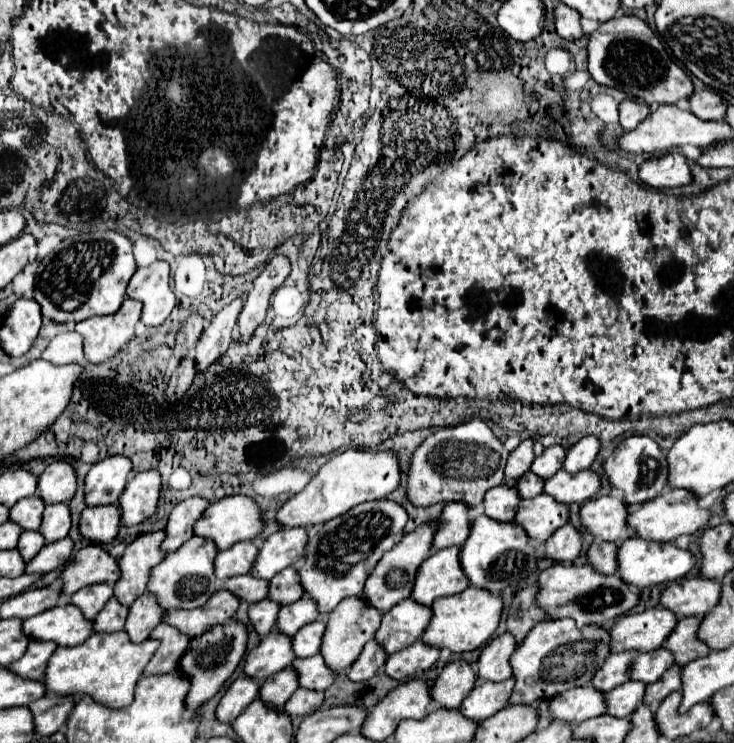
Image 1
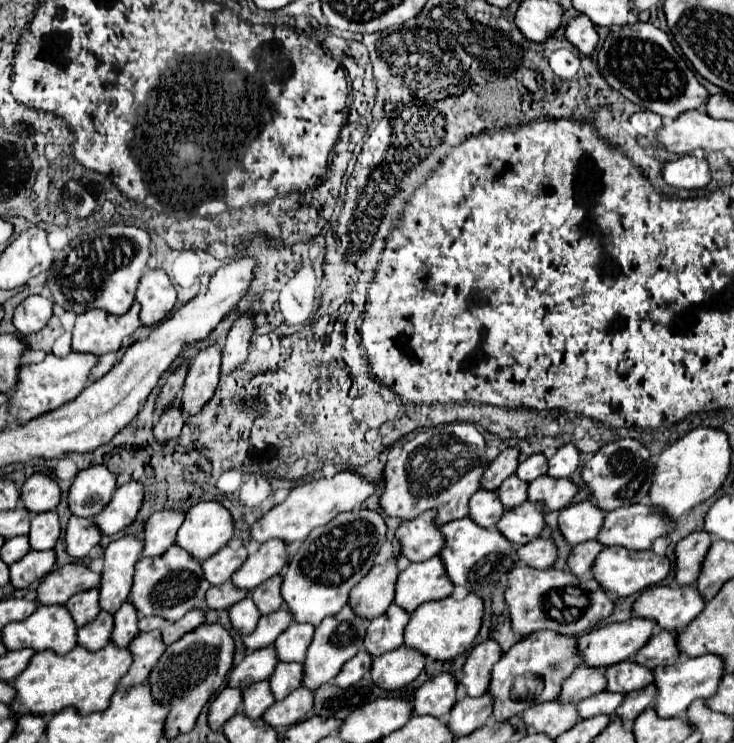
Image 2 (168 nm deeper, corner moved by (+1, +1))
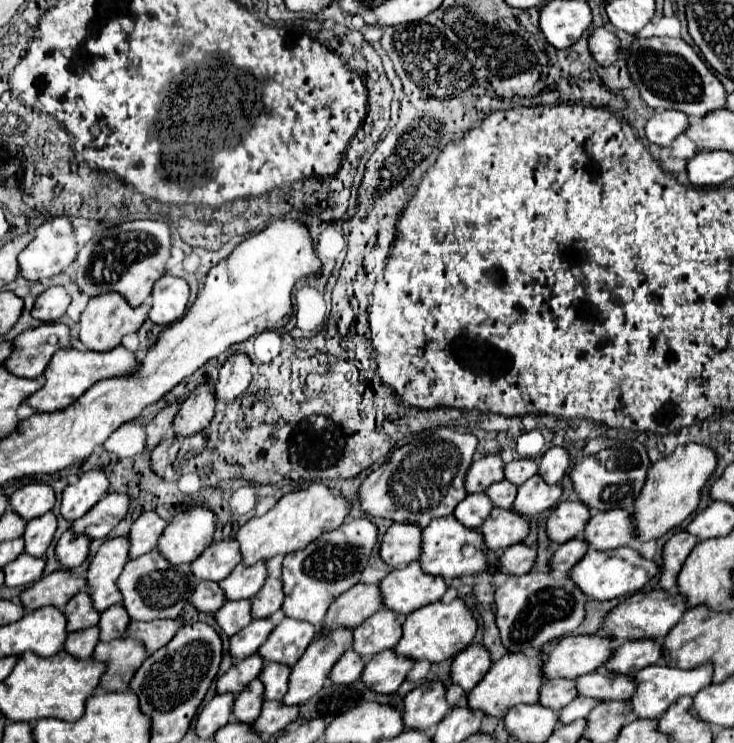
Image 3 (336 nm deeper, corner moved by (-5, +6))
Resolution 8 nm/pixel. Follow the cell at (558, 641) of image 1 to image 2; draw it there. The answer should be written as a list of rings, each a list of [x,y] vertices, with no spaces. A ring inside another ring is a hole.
[[[540,631],[532,633],[528,641],[518,641],[492,669],[492,679],[488,685],[488,695],[494,699],[492,715],[496,721],[508,721],[534,703],[556,699],[556,693],[560,693],[560,681],[570,677],[578,665],[580,657],[576,657],[576,637],[560,637],[558,633]]]

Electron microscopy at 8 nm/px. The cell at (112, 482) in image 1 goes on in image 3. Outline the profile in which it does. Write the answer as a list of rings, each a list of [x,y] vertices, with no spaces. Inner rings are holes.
[[[96,468],[80,474],[78,482],[66,486],[62,492],[62,516],[70,522],[82,518],[94,504],[98,504],[98,500],[102,500],[102,496],[108,494],[108,488],[110,480],[104,470]]]

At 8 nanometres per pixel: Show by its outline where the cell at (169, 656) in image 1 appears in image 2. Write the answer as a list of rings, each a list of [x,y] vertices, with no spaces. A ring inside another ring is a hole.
[[[148,631],[148,633],[138,633],[132,643],[128,645],[128,651],[132,653],[132,665],[128,673],[120,679],[122,687],[134,687],[142,685],[144,677],[148,677],[148,669],[156,665],[160,659],[160,653],[164,653],[166,645],[160,641],[160,633]]]

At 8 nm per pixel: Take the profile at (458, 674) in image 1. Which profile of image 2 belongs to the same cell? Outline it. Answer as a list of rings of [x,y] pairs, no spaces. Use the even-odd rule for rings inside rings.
[[[440,673],[414,691],[412,707],[416,715],[432,715],[444,719],[456,703],[456,679],[450,673]]]

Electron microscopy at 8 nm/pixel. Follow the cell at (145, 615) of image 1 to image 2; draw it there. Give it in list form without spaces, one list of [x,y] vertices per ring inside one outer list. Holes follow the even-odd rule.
[[[124,603],[116,613],[114,613],[114,629],[110,635],[110,641],[116,647],[128,647],[128,643],[138,635],[136,629],[136,609],[132,609],[132,603]]]

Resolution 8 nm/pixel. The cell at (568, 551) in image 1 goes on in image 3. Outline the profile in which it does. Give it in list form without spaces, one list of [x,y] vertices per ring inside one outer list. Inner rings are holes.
[[[520,542],[504,550],[504,554],[498,560],[498,568],[500,572],[520,576],[520,574],[528,574],[534,562],[536,562],[536,548],[530,548]]]

